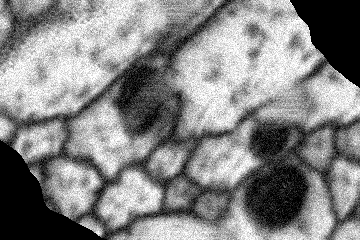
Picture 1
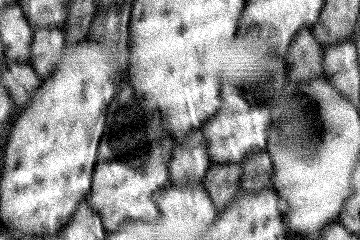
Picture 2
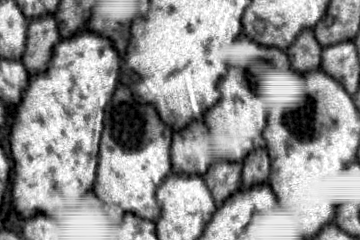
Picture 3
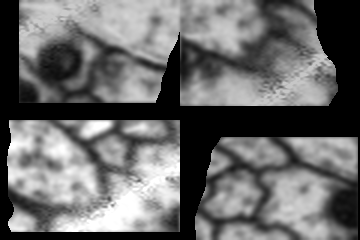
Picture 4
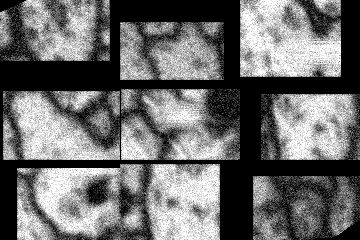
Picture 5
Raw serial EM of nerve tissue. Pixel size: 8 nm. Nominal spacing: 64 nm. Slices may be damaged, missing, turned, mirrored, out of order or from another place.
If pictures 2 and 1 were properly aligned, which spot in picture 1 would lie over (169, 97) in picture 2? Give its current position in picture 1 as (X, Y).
(195, 95)

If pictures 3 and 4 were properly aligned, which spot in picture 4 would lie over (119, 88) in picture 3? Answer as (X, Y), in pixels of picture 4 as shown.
(199, 55)

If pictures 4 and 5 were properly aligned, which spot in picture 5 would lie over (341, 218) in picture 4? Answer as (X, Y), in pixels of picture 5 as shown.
(211, 97)

